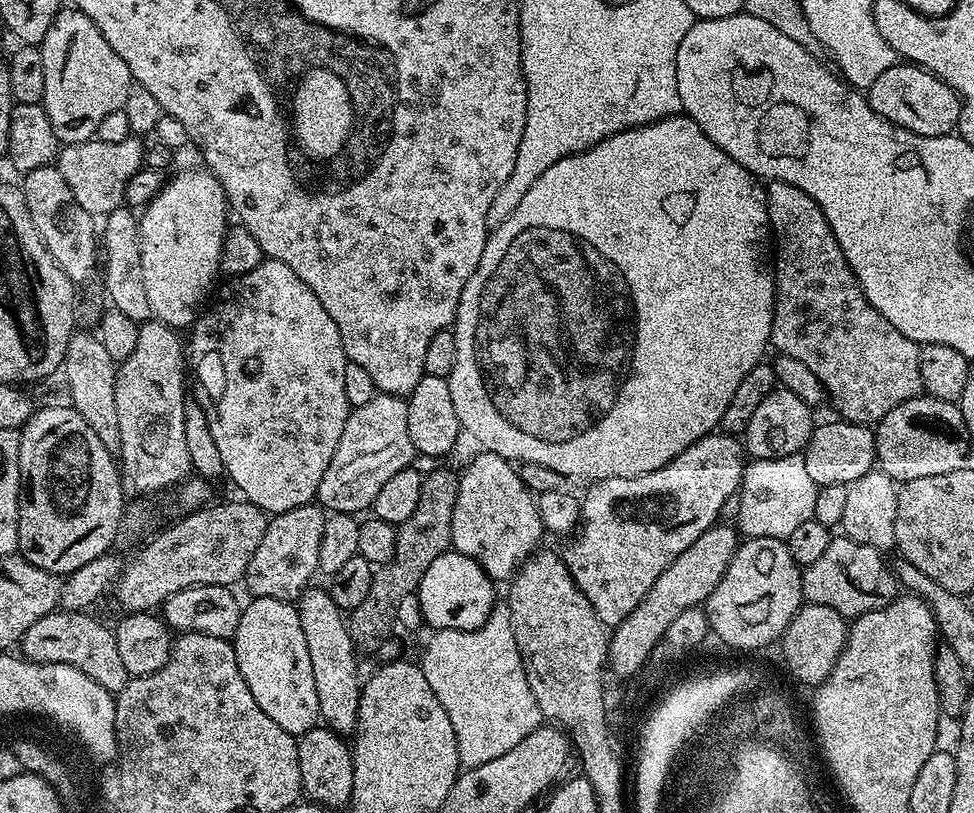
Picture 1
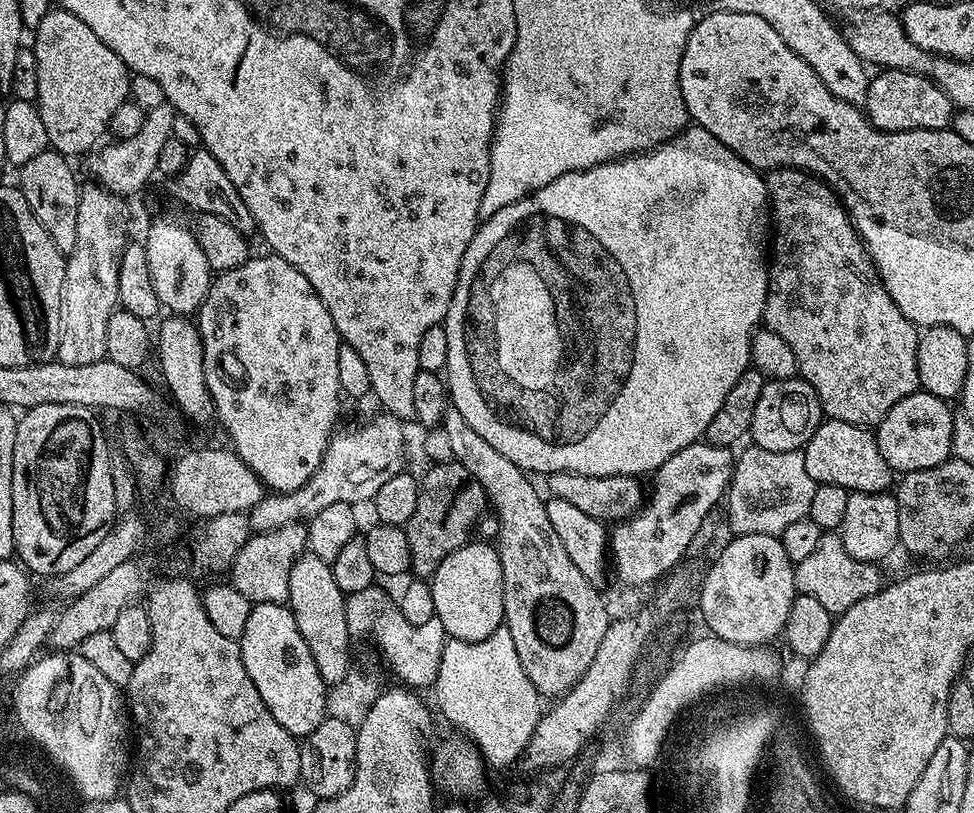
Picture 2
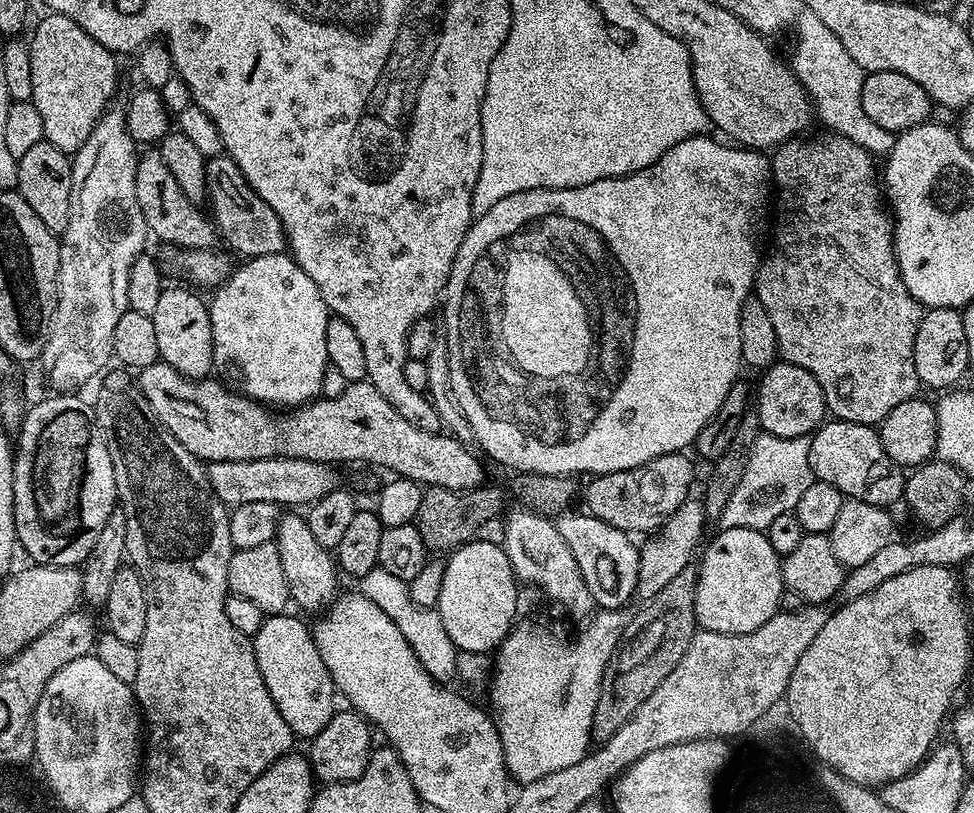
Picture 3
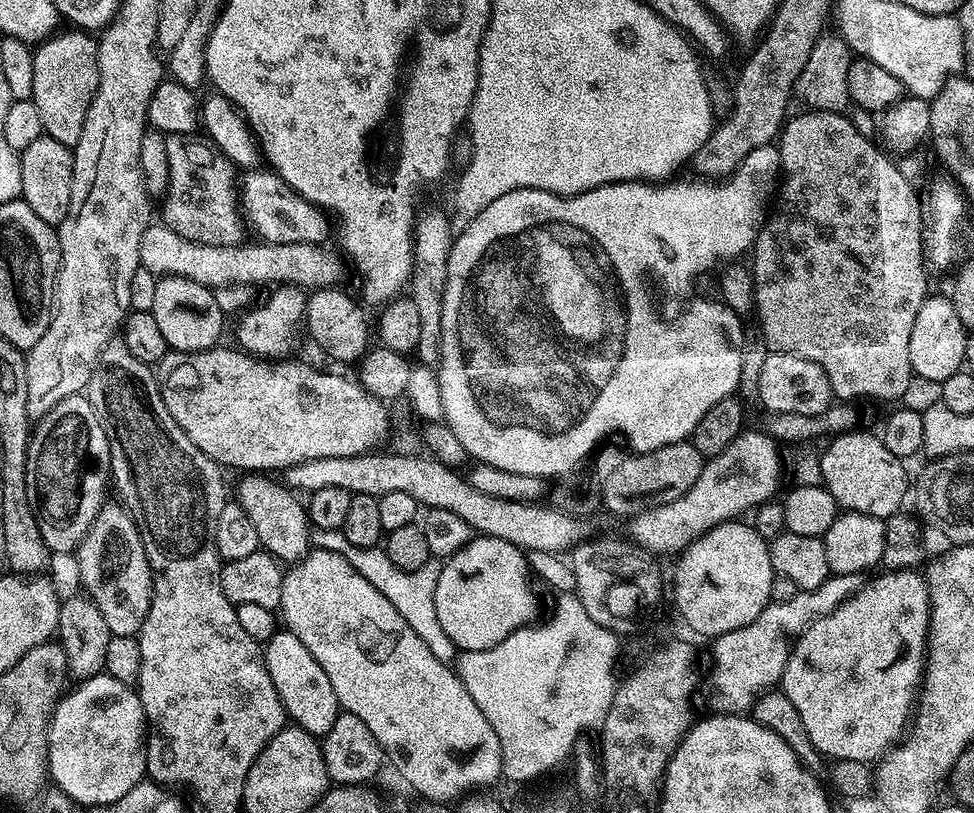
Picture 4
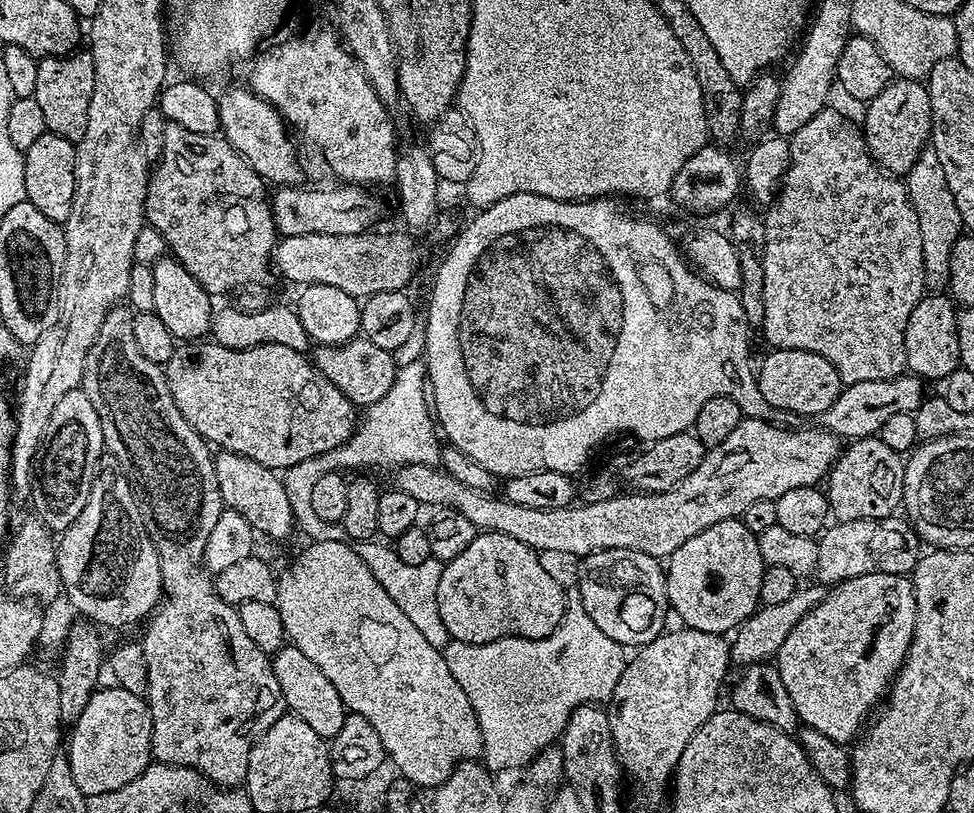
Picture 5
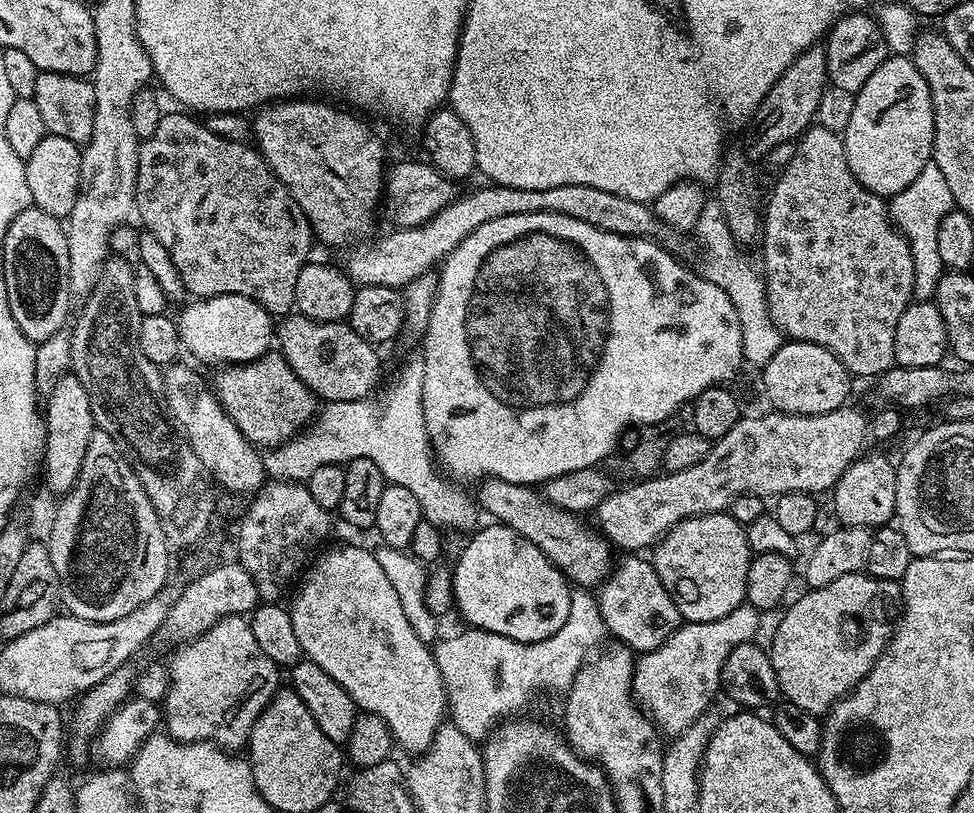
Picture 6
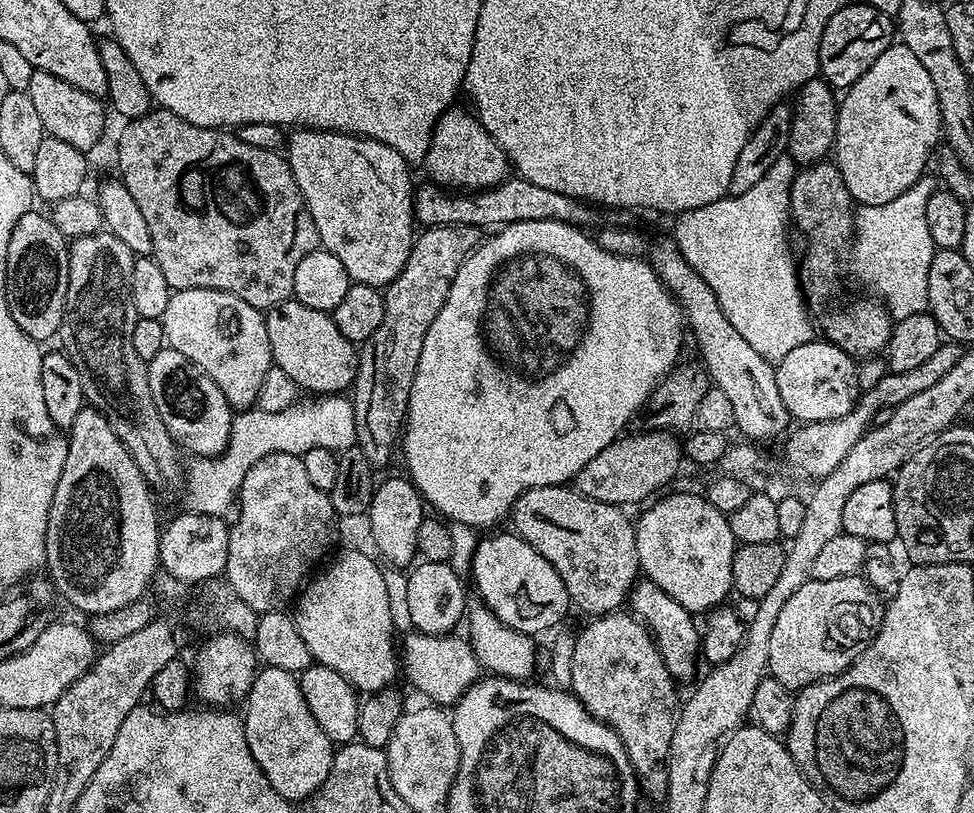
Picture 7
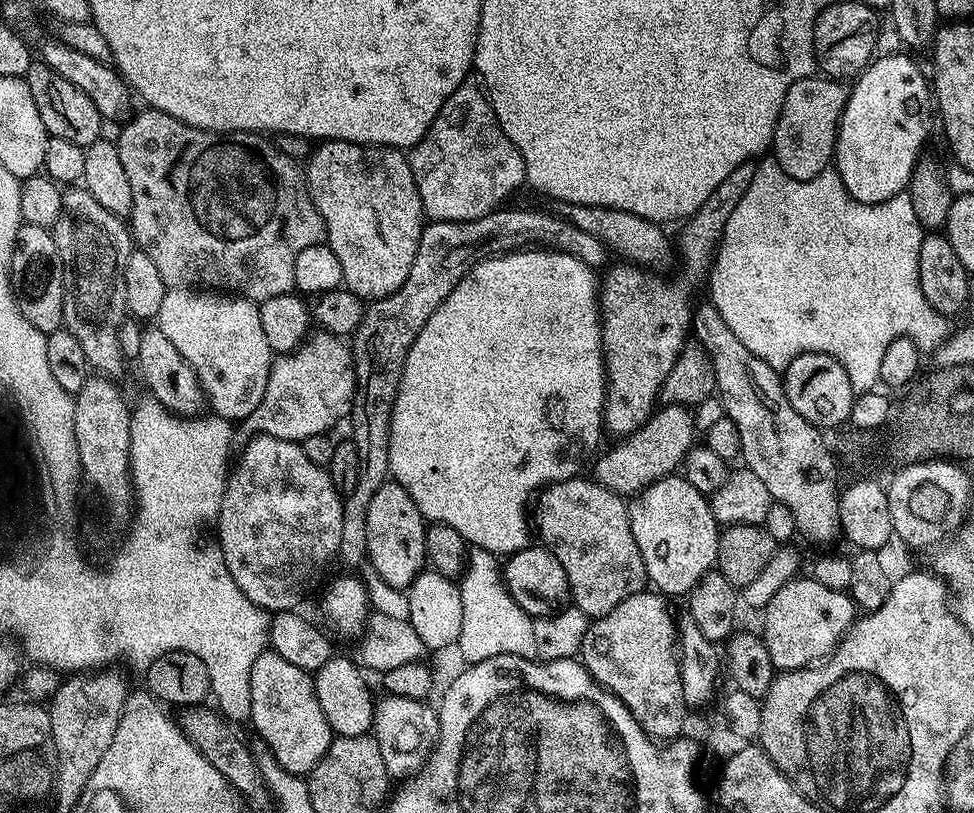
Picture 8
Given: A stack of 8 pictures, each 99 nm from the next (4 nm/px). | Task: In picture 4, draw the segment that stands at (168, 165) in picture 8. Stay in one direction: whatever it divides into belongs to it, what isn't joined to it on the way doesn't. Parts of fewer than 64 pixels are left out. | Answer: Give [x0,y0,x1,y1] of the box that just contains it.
[163,134,242,244]

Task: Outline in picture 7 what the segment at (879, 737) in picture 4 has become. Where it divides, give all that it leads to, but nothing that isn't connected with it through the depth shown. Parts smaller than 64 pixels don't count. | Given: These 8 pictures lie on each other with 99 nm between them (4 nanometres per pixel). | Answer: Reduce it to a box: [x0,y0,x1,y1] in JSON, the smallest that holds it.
[767,574,885,690]

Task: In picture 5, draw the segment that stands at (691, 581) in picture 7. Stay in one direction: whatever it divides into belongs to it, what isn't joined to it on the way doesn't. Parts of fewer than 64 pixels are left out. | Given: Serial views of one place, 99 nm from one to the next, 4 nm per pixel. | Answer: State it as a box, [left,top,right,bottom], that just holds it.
[667,519,766,634]

